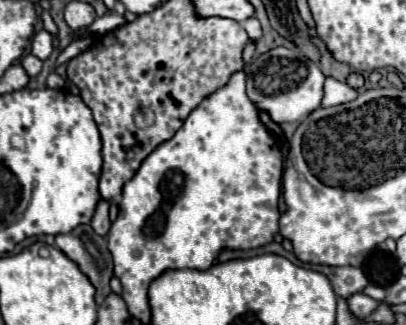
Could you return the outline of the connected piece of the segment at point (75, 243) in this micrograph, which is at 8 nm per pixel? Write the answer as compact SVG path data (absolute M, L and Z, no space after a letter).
M81 224L69 234L55 236L55 246L67 258L71 258L81 268L83 274L87 274L87 278L97 290L95 300L97 304L101 304L111 294L109 282L113 278L111 272L113 260L107 250L107 240L95 234L89 224Z

